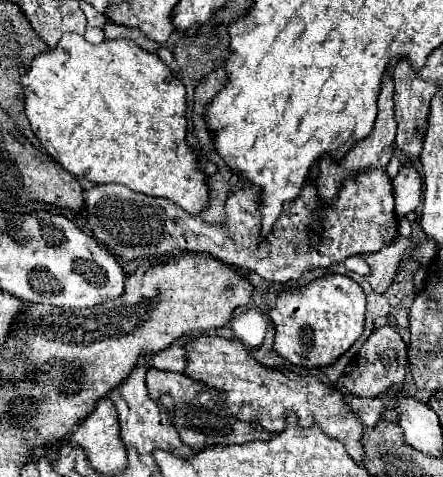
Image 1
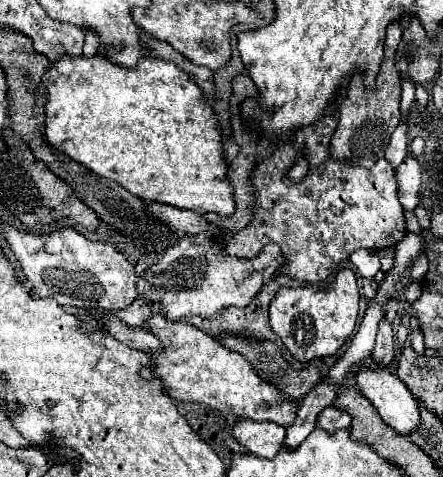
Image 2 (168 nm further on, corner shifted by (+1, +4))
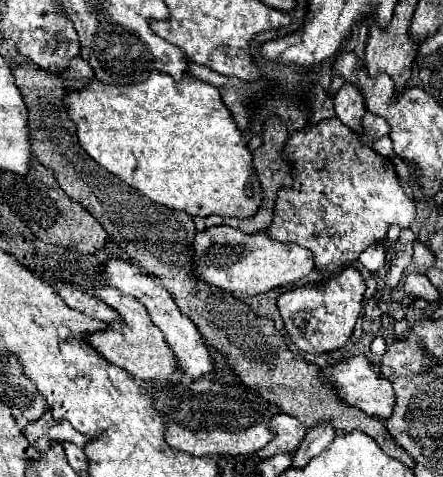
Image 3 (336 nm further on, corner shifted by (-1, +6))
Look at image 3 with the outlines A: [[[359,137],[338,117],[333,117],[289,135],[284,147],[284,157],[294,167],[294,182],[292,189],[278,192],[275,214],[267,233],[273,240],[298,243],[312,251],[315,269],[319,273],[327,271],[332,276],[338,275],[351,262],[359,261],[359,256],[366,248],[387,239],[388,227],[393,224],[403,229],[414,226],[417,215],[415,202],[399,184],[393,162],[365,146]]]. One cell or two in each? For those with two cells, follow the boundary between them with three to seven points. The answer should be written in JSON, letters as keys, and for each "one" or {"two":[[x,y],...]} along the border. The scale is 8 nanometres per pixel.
{"A":"one"}

